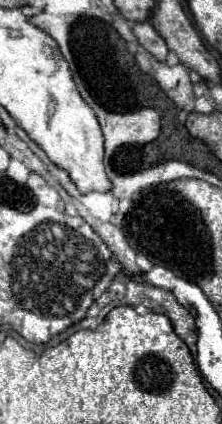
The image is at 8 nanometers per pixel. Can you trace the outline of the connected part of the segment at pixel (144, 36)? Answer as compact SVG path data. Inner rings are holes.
M141 22L141 24L133 24L133 32L139 40L139 44L153 54L155 60L159 62L165 62L167 54L169 54L169 48L165 44L165 40L161 38L161 34L153 28L151 22Z

